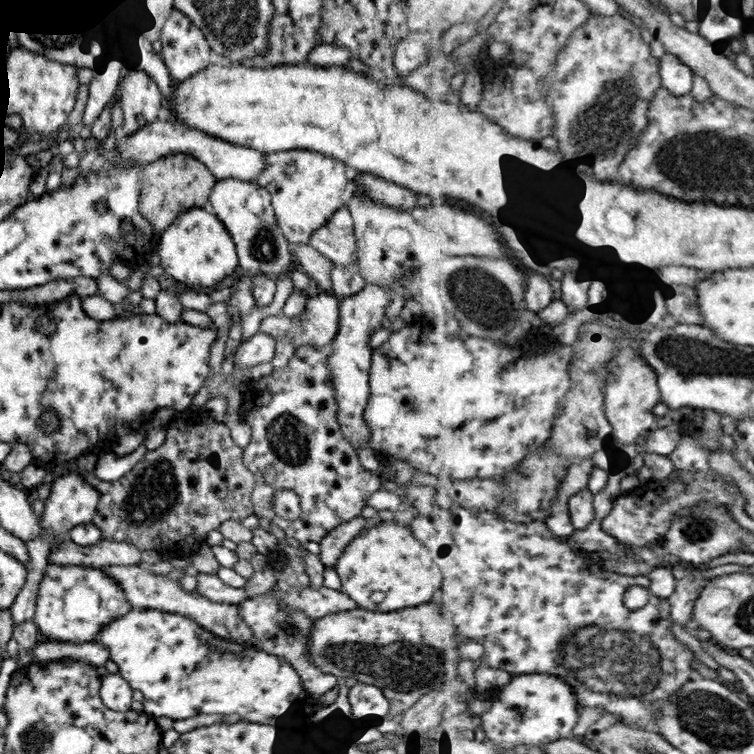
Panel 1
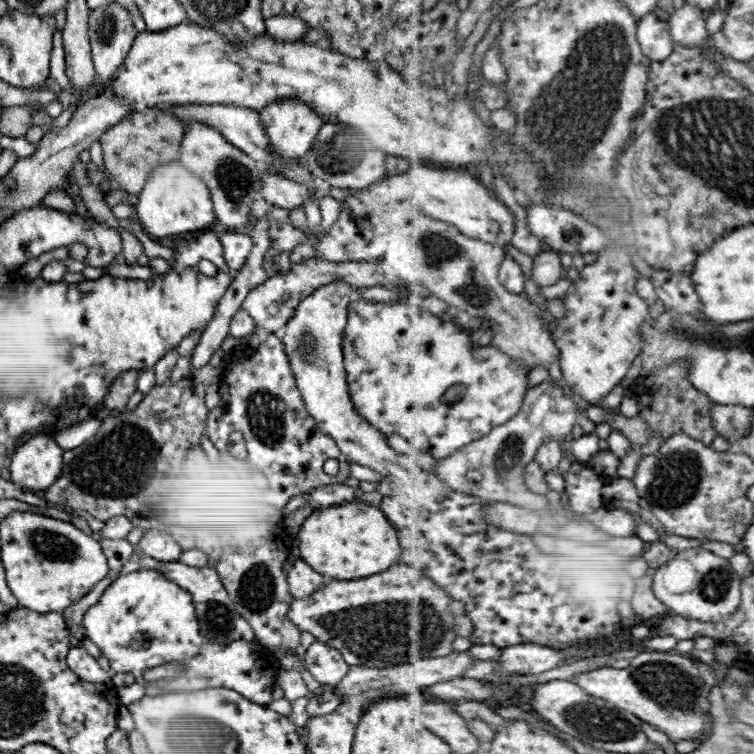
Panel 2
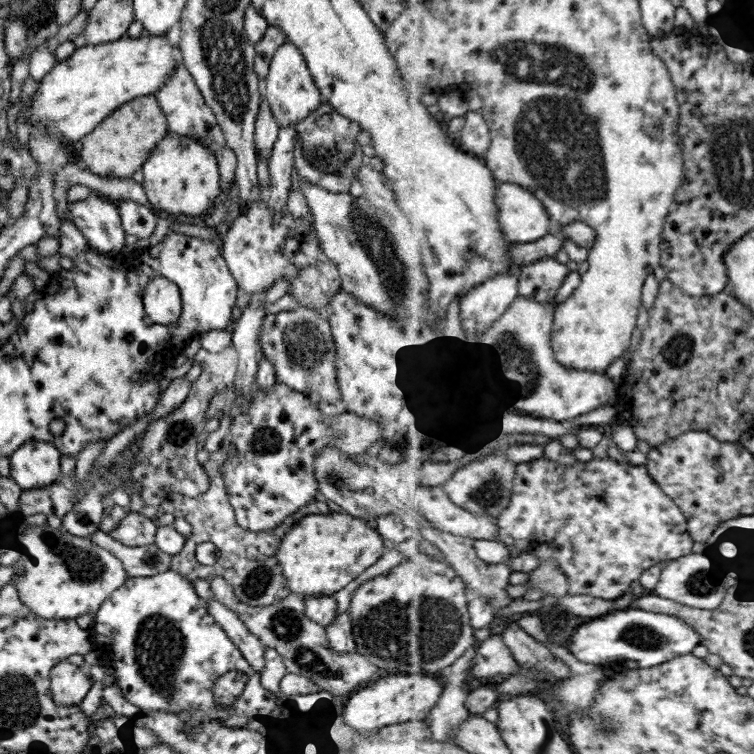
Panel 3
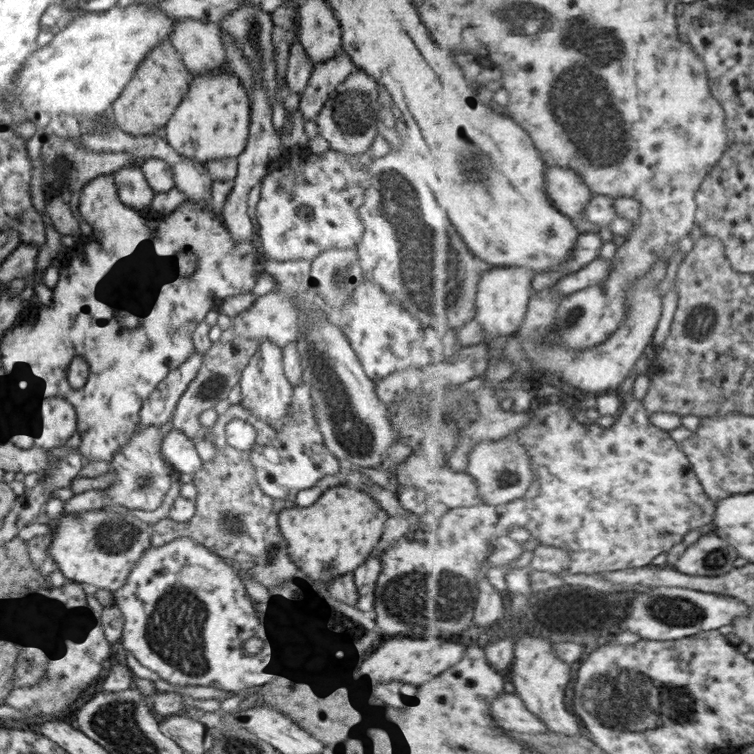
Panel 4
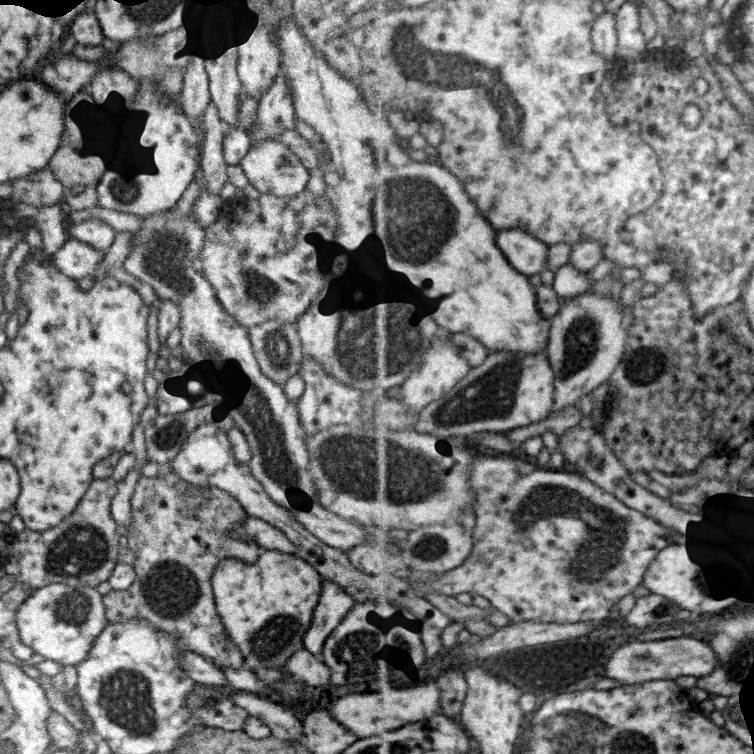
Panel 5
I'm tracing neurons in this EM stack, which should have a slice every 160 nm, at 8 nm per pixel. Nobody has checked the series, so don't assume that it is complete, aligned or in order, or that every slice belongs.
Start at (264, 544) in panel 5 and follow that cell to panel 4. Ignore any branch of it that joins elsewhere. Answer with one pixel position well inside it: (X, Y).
(296, 459)

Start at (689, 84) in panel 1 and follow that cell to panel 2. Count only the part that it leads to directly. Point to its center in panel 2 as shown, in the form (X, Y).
(655, 35)

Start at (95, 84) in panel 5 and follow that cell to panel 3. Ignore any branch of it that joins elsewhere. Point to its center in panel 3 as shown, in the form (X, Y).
(186, 114)

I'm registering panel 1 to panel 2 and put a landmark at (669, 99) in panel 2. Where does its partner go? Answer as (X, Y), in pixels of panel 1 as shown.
(691, 124)

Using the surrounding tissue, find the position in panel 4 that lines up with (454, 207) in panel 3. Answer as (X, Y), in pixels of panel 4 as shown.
(482, 177)

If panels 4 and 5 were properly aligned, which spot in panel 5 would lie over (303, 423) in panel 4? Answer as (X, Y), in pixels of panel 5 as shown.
(248, 484)

